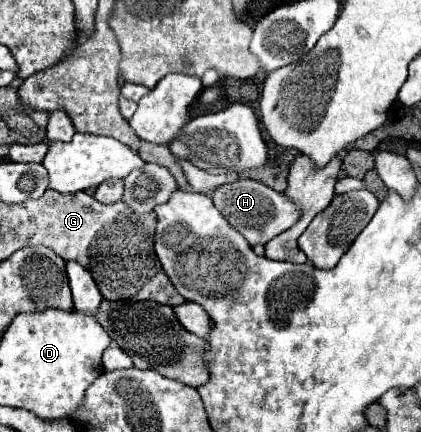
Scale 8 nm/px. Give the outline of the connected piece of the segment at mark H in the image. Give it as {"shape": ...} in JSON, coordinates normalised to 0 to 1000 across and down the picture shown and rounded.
{"shape":[[[563,414],[553,424],[525,428],[506,447],[506,470],[544,512],[544,521],[587,553],[591,567],[610,567],[610,563],[629,567],[663,539],[682,535],[696,516],[705,516],[705,502],[715,502],[715,484],[705,484],[705,475],[686,465],[686,456],[596,414]]]}

